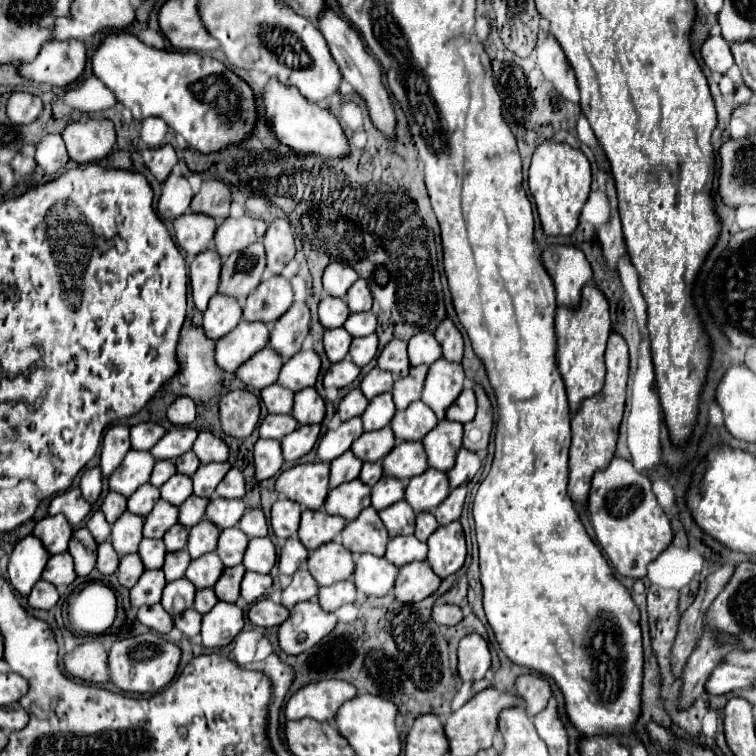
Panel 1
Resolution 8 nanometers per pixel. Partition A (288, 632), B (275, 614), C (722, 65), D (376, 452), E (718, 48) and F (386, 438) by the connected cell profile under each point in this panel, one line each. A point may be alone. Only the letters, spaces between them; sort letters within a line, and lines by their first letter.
A
B
C E
D F

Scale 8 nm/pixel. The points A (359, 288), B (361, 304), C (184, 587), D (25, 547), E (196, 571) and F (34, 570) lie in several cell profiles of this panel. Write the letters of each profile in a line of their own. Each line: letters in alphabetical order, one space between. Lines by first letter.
A B
C
D F
E

